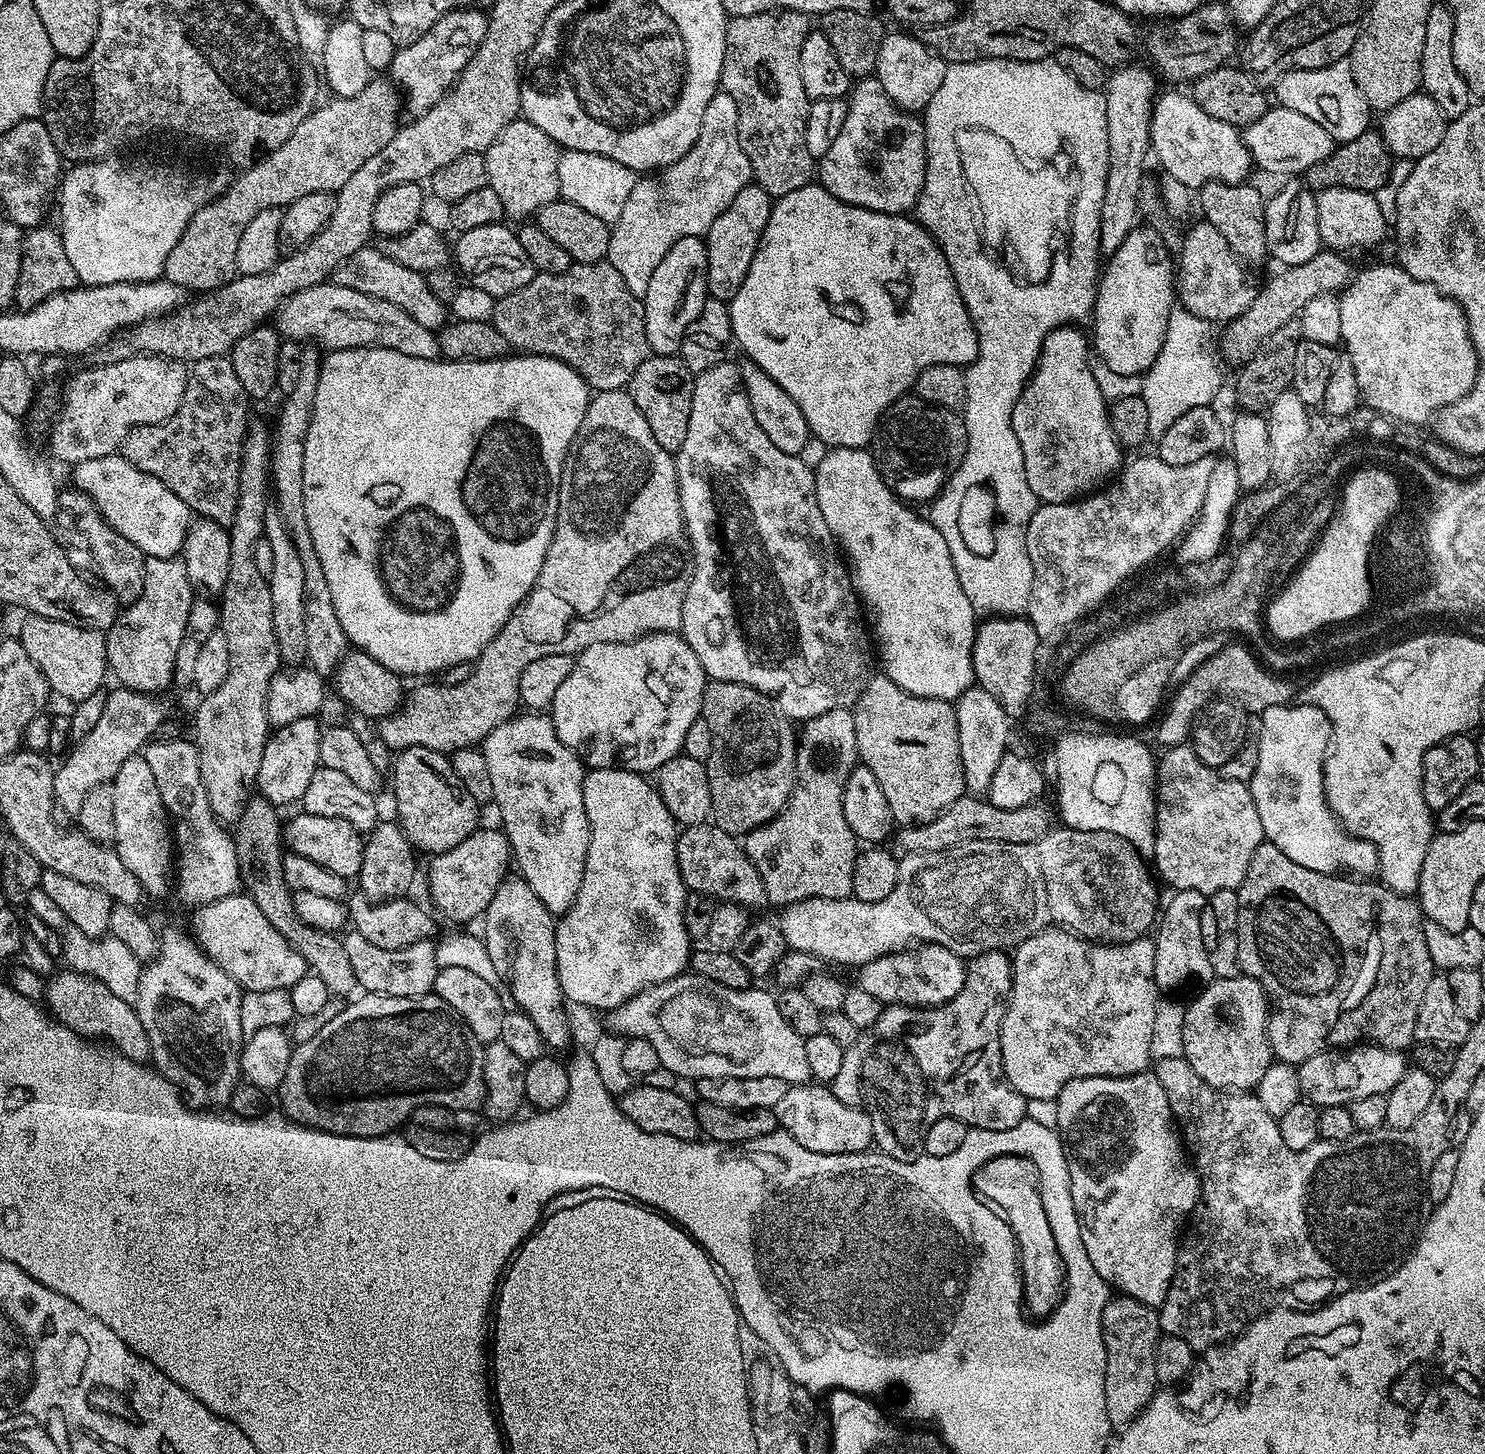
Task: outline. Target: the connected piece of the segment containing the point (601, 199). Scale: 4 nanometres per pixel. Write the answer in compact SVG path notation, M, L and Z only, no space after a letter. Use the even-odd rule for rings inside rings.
M561 151L558 162L560 196L574 202L574 206L582 206L582 210L594 214L594 218L602 218L609 226L622 214L622 206L626 206L626 198L630 198L630 190L634 190L637 179L637 173L622 166L622 162L589 152Z

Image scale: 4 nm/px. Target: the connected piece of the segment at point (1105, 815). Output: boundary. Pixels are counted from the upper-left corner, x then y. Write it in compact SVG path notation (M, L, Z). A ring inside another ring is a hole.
M1068 730L1056 744L1056 804L1063 827L1087 832L1109 832L1135 846L1141 854L1151 853L1156 844L1157 757L1132 736L1111 736L1108 732Z

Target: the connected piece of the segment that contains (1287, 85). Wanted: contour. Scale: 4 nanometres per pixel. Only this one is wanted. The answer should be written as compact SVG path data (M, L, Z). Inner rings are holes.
M1351 59L1339 60L1325 68L1287 72L1276 81L1274 91L1275 103L1279 107L1298 110L1298 114L1314 118L1314 122L1318 122L1334 142L1345 144L1358 138L1358 134L1369 131L1370 109L1366 98L1362 98L1362 90L1358 90L1358 82L1354 82Z

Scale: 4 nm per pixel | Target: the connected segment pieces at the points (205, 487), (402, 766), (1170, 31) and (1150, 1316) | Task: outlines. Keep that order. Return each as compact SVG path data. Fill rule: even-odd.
M211 356L191 361L188 368L188 389L184 392L184 400L169 420L161 424L147 424L132 428L126 434L122 445L122 455L138 470L158 478L162 486L174 490L182 502L191 508L197 517L213 520L215 523L229 525L234 518L234 510L238 506L240 493L240 459L244 435L248 432L250 398L246 390L242 390L242 382L238 382L238 374L234 374L234 366L228 356Z
M405 748L391 765L391 776L392 796L396 799L396 812L400 815L398 823L413 849L427 854L449 852L476 831L477 802L470 798L466 786L462 786L451 759L445 753L425 748Z
M1205 2L1201 8L1187 12L1185 16L1174 16L1163 22L1156 22L1144 40L1144 48L1153 60L1155 71L1168 80L1188 80L1195 82L1199 76L1205 76L1215 68L1225 67L1232 55L1237 55L1238 25L1232 19L1231 12L1223 3Z
M1123 1294L1111 1297L1102 1314L1102 1338L1106 1346L1106 1398L1108 1399L1108 1412L1112 1412L1112 1420L1128 1420L1144 1400L1156 1395L1158 1381L1154 1362L1156 1361L1156 1344L1160 1340L1160 1318L1157 1309L1146 1306L1134 1298Z

